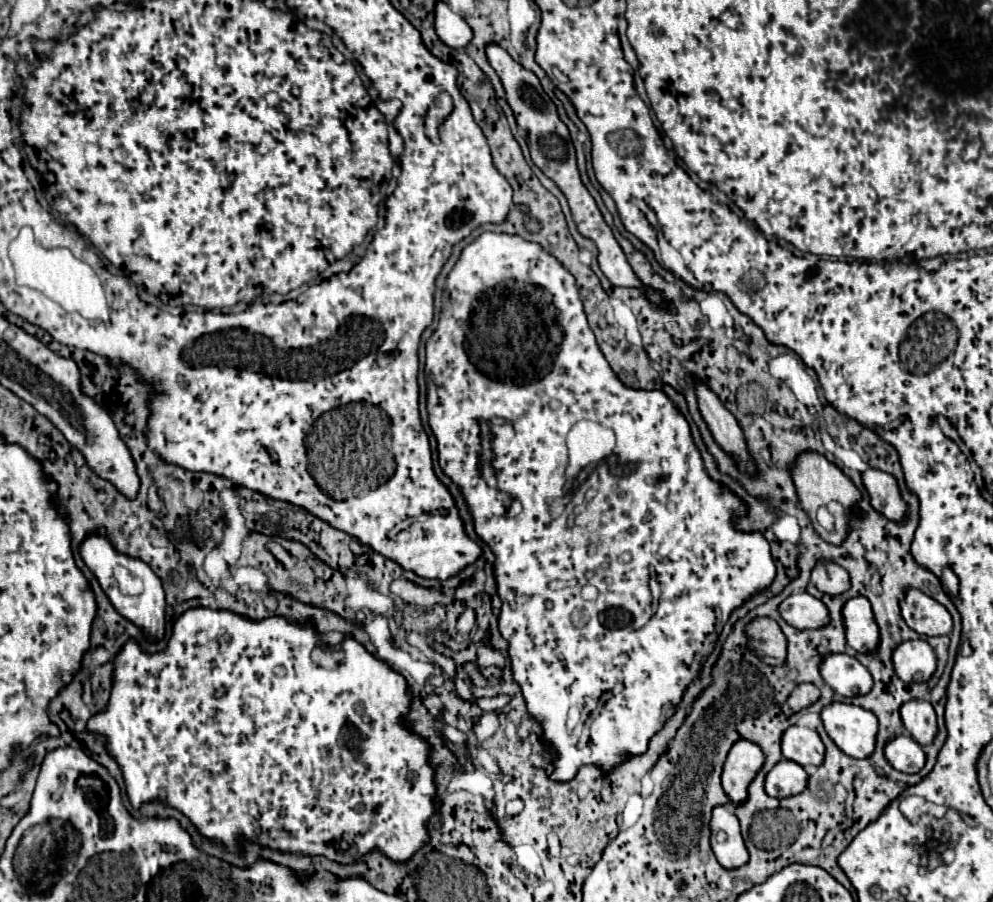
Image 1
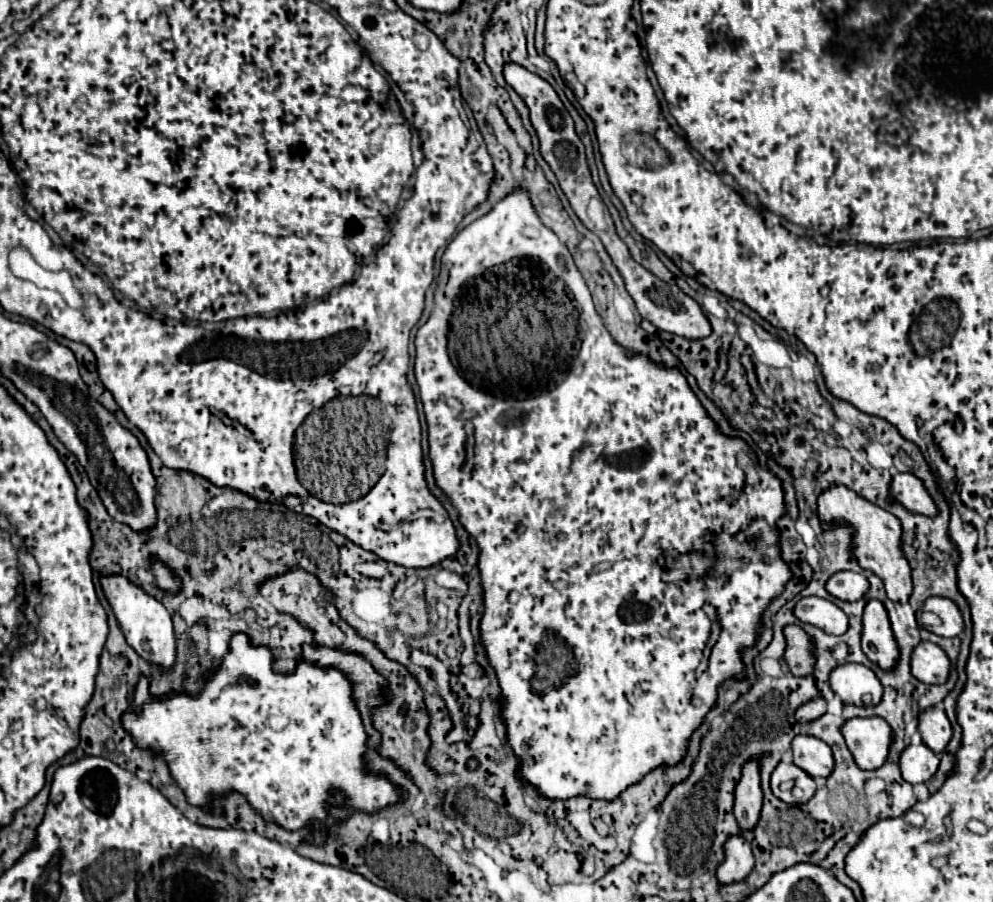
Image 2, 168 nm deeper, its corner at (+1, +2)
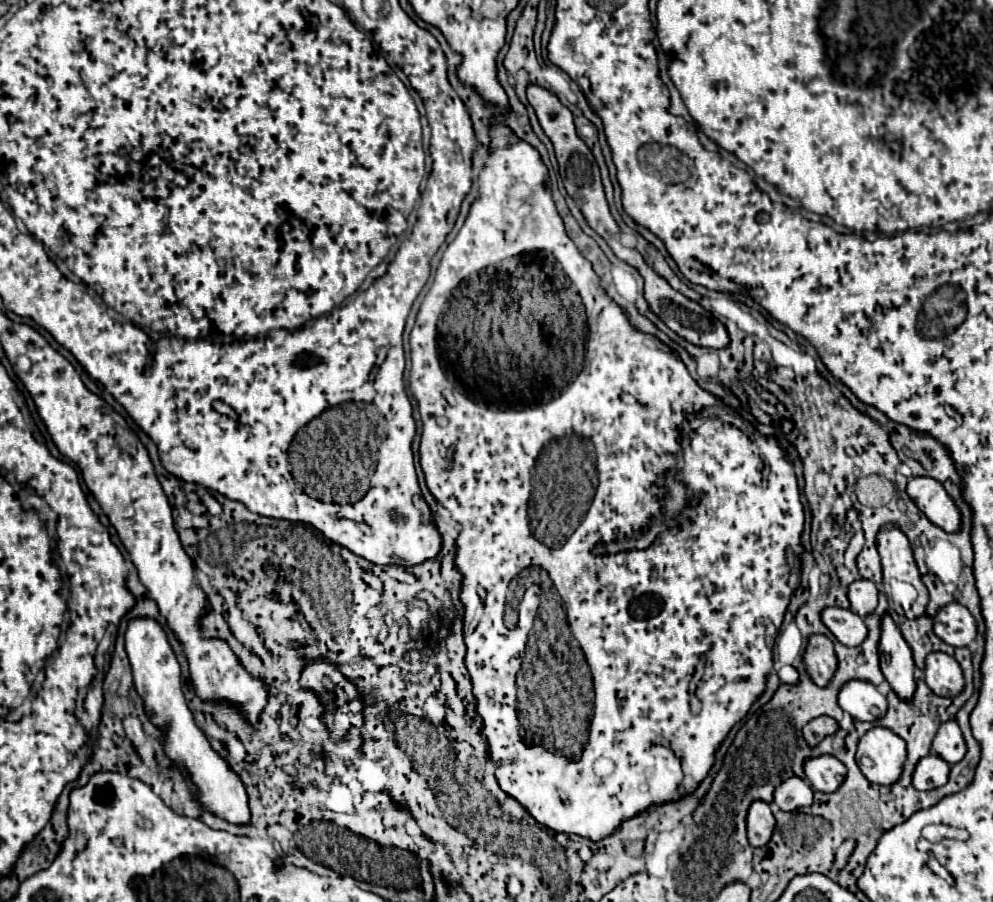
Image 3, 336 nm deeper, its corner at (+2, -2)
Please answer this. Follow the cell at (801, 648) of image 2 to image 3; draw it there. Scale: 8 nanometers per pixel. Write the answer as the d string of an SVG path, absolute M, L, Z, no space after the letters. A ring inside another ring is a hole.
M812 635L808 641L808 649L804 653L806 669L812 681L818 687L826 687L832 681L836 671L836 653L834 645L826 635Z

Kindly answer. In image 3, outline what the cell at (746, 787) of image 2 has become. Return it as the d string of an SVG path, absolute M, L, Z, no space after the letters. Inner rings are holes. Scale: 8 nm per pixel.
M756 801L750 805L748 811L748 839L754 847L764 847L772 837L776 819L770 811L770 805L764 801Z

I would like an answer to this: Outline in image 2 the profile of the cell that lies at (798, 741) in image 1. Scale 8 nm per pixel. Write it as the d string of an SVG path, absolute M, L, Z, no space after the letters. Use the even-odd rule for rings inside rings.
M797 735L791 743L793 763L811 777L827 777L833 771L833 755L825 741L811 735Z

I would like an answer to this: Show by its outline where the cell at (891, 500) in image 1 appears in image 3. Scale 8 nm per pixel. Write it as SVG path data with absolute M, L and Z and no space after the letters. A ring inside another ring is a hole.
M914 477L908 481L908 495L934 525L948 533L956 533L960 529L962 513L940 481L932 477Z

